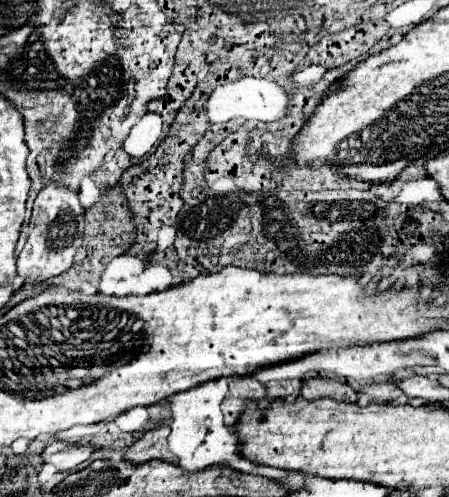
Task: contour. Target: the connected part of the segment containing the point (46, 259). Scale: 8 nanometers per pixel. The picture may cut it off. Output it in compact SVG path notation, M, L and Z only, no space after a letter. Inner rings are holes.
M55 181L45 183L33 203L29 239L17 259L17 273L23 283L41 283L53 275L65 273L73 265L75 249L81 245L83 239L83 213L85 209L81 207L75 191L69 191L65 189L65 185L59 185Z

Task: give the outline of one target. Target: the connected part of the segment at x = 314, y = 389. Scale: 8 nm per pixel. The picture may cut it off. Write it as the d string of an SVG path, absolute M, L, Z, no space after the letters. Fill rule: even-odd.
M321 377L305 381L303 389L301 389L301 395L307 401L321 399L321 397L331 397L331 399L337 399L337 401L357 403L357 393L349 385L333 381L333 379L321 379Z

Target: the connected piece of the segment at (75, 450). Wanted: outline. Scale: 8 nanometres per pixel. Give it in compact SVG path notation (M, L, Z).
M53 441L43 449L39 455L43 465L53 465L57 471L69 471L79 467L83 461L89 459L93 447L89 443L77 443L69 445L65 441Z

